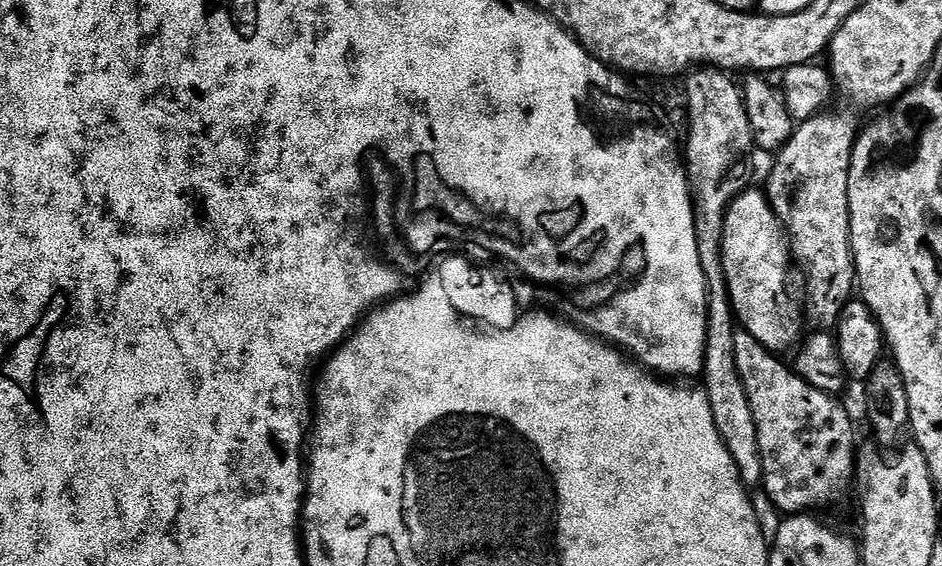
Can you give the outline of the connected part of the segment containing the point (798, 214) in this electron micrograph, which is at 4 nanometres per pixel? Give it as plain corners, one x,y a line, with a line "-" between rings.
825,110
793,127
792,136
775,153
776,161
766,187
767,198
788,238
791,259
804,275
803,311
816,326
835,325
857,287
850,238
848,175
858,127
850,117
832,111

